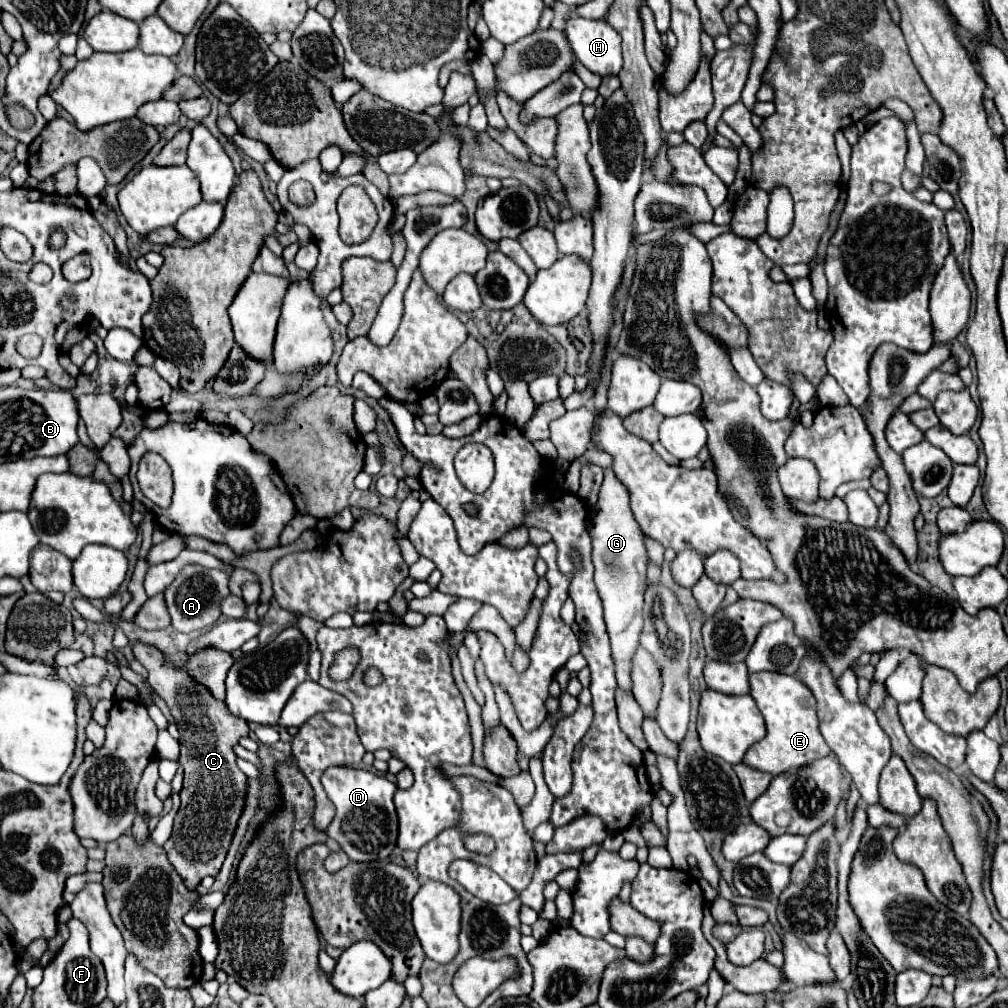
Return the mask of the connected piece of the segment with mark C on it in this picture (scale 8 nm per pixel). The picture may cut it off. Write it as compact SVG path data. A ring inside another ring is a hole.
M144 644L132 646L138 662L148 670L148 684L168 704L172 718L180 730L180 758L184 770L184 786L180 792L180 810L174 830L164 850L188 888L196 888L204 876L216 876L224 864L230 840L234 838L238 820L244 812L248 778L236 764L234 746L240 738L250 736L248 724L232 718L224 702L216 702L204 686L192 682L184 670L164 664L162 654Z

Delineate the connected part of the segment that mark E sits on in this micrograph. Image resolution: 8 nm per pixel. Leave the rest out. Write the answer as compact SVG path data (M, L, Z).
M758 672L750 674L750 696L756 700L768 732L762 740L758 740L746 750L742 760L746 766L776 776L780 772L786 772L790 768L800 768L808 762L814 762L830 754L828 744L824 742L818 730L816 700L812 698L808 686L798 682L794 676Z

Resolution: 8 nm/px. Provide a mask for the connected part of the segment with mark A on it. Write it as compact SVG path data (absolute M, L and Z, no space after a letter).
M186 564L180 574L176 576L176 580L172 582L172 586L166 588L164 592L164 602L168 608L168 614L172 618L172 626L178 632L194 632L194 630L202 630L206 626L210 626L214 620L218 620L220 616L220 598L228 596L228 582L232 576L234 568L226 566L224 570L214 570L214 568L206 568L200 564Z

